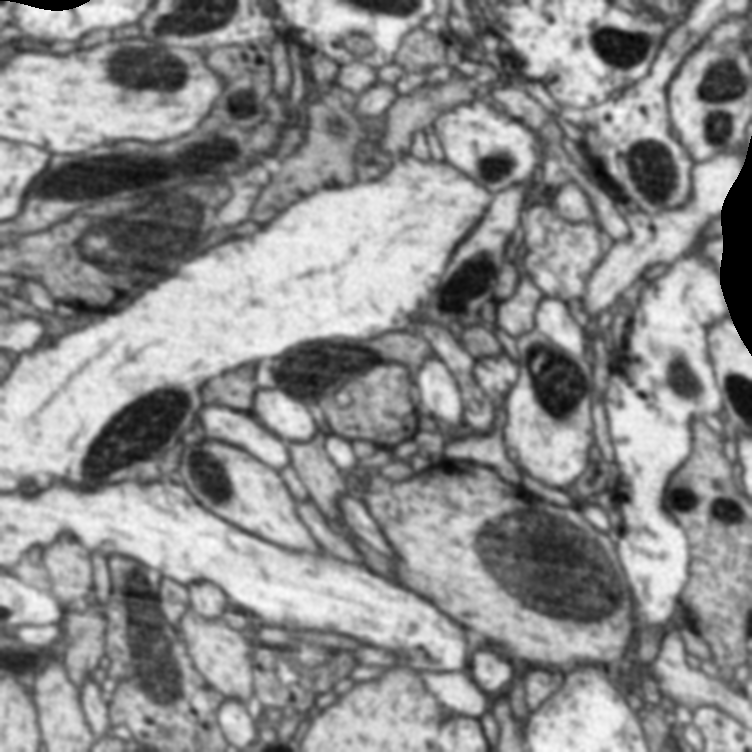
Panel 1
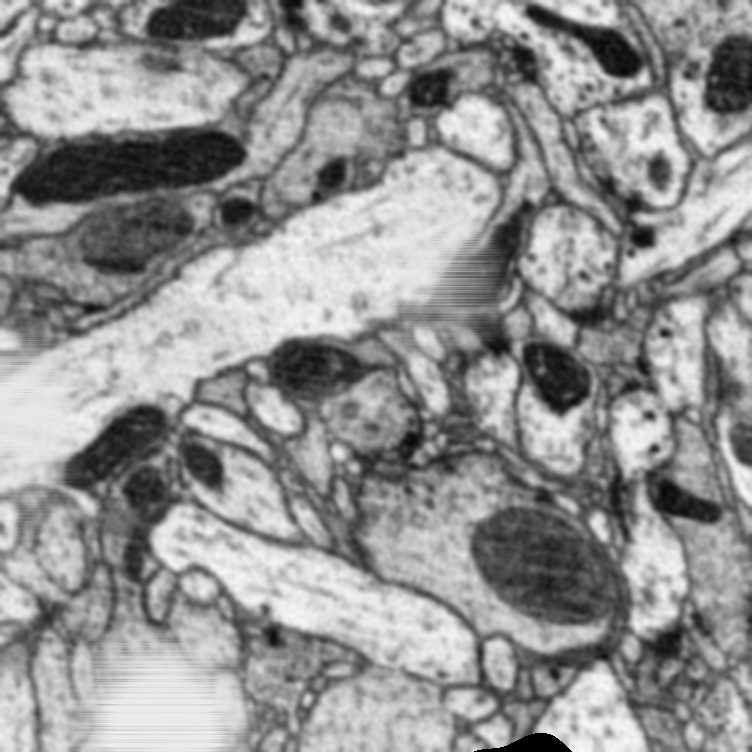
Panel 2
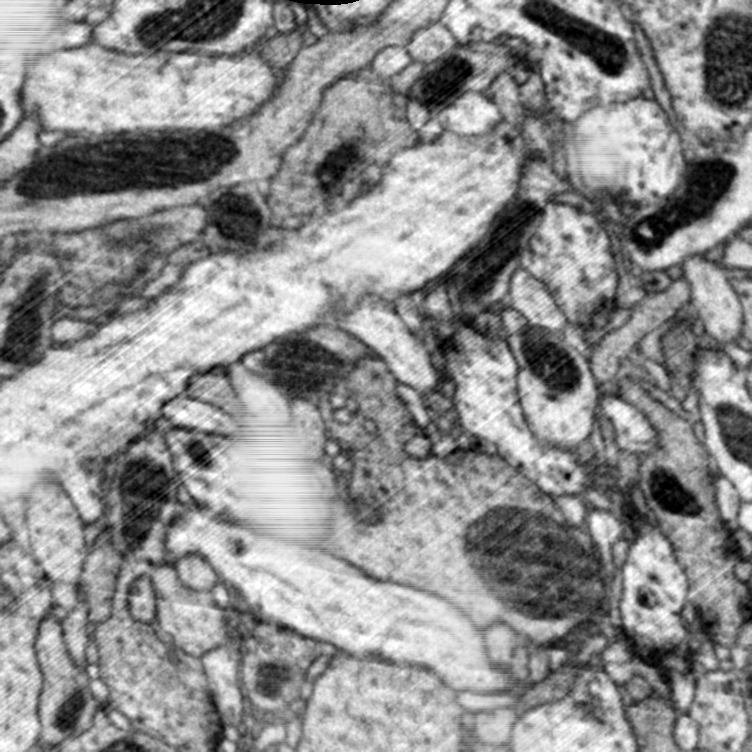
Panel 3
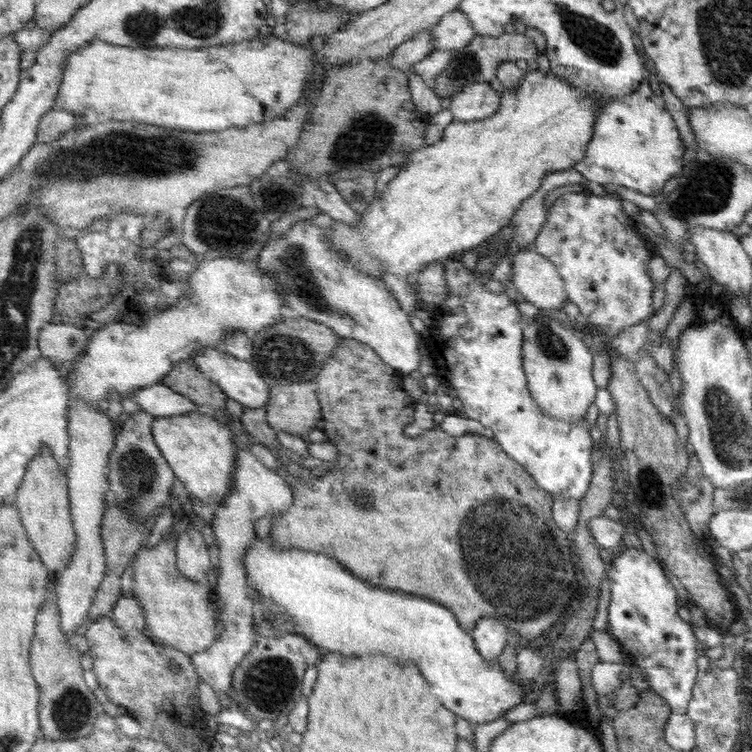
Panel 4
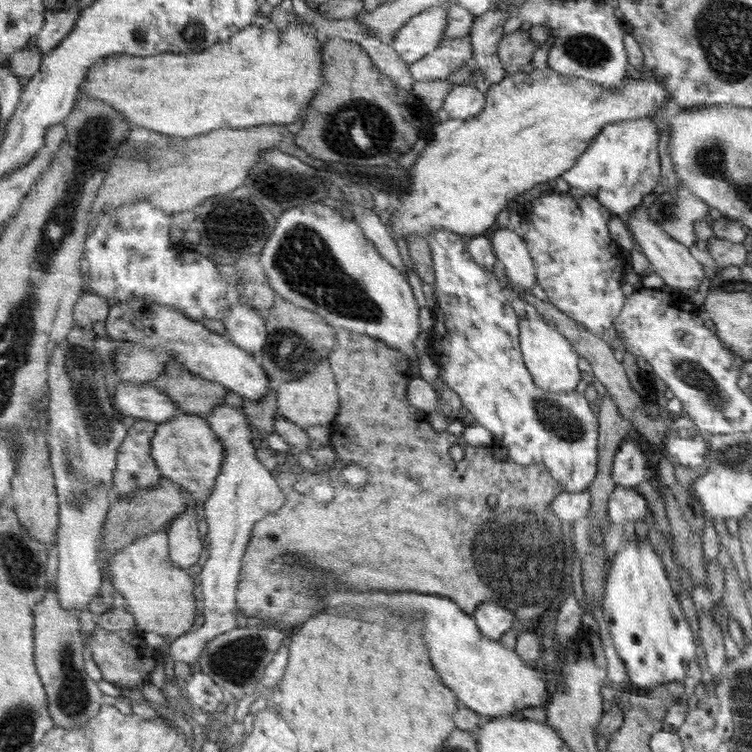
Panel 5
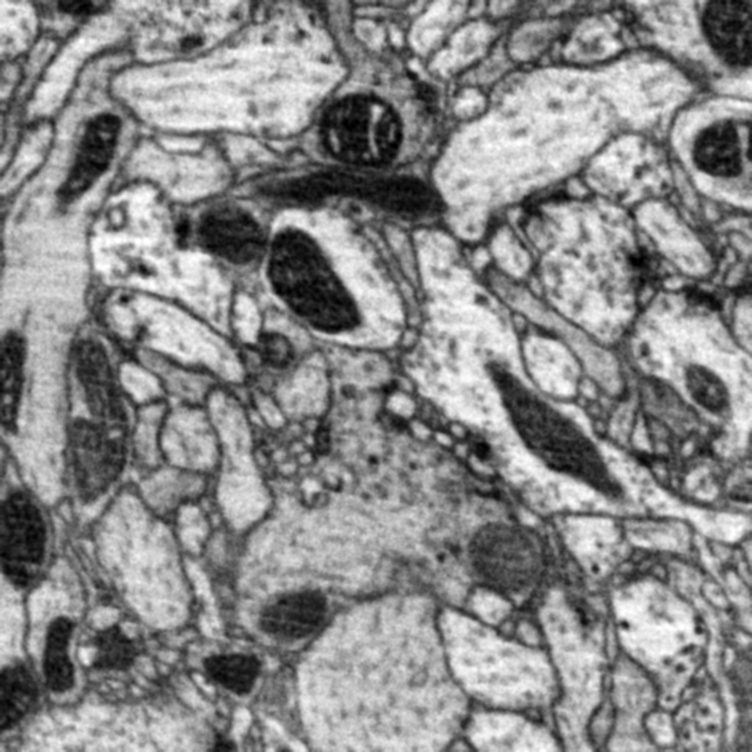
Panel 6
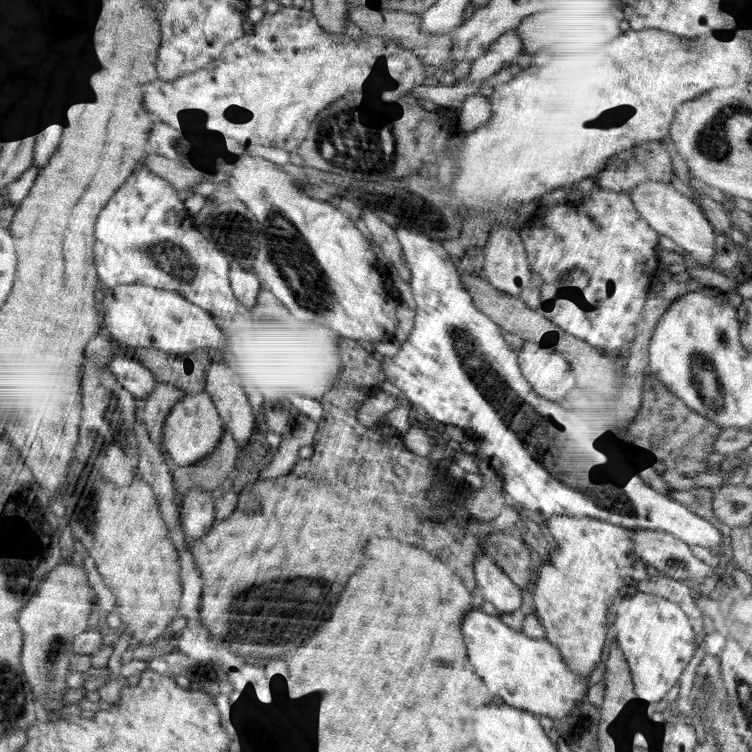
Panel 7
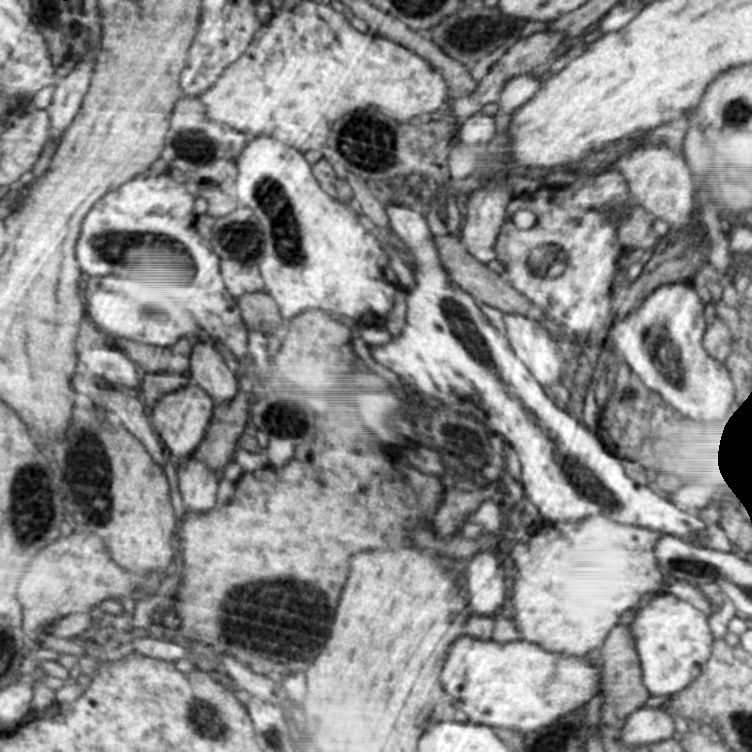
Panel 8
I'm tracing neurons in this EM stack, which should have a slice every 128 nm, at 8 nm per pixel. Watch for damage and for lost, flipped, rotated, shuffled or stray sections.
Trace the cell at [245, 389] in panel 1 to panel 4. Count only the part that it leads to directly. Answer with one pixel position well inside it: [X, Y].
[188, 380]

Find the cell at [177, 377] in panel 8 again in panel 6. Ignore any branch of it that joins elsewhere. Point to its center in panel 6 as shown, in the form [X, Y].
[151, 416]

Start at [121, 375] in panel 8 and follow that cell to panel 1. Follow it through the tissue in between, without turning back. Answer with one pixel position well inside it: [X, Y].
[233, 427]

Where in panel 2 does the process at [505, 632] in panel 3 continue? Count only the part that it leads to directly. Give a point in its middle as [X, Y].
[500, 665]

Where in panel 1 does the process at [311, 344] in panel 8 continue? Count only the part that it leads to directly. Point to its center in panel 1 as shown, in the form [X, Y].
[324, 485]

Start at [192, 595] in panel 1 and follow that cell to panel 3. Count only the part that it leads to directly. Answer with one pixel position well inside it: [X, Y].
[195, 572]

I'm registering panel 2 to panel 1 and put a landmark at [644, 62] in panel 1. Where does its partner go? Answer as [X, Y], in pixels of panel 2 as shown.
[651, 69]

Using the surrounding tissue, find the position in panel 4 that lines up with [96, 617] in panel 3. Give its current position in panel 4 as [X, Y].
[95, 624]

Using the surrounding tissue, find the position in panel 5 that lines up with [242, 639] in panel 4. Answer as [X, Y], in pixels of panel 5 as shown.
[228, 623]

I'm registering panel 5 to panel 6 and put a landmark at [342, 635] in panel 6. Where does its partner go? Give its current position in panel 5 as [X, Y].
[330, 621]

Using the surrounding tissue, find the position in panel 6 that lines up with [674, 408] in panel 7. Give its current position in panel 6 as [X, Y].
[667, 396]

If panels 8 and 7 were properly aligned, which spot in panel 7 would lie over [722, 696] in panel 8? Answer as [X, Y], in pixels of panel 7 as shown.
[694, 710]

